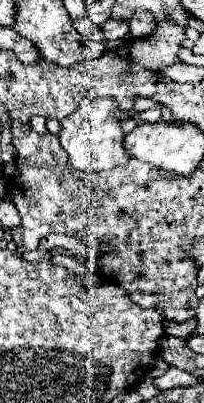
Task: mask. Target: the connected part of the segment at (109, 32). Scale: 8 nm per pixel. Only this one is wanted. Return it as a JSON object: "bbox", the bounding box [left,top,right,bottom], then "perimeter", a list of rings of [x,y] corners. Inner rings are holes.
{"bbox":[103,20,129,40],"perimeter":[[[107,20],[103,26],[103,34],[107,40],[117,40],[117,36],[125,36],[129,32],[129,22],[125,20]]]}

